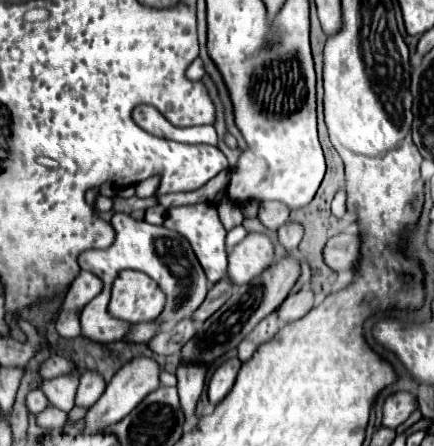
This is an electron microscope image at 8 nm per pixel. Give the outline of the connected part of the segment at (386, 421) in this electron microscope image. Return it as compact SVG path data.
M405 391L393 393L391 397L387 397L387 401L383 405L383 425L395 429L401 423L405 423L415 409L417 409L415 395L405 393Z

